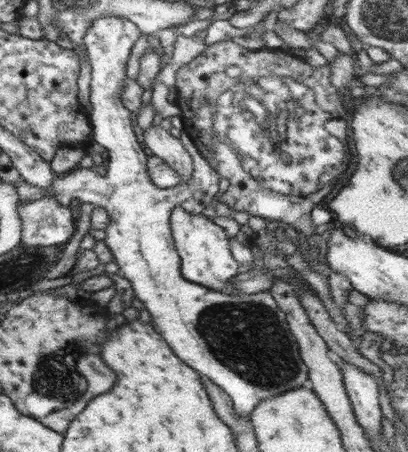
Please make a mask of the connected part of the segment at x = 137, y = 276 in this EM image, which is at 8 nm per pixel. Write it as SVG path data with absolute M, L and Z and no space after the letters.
M115 18L96 19L87 29L83 43L87 48L87 56L92 67L92 81L90 81L92 113L89 115L89 122L93 131L91 133L92 142L100 144L105 149L107 171L102 176L91 168L77 166L65 174L57 175L51 183L53 197L66 206L69 205L69 200L80 199L83 203L103 207L109 213L110 222L104 229L106 237L103 240L113 253L113 261L122 270L122 275L132 284L136 297L150 312L155 328L184 363L188 363L198 373L204 373L212 383L222 388L222 391L230 397L238 417L251 421L250 415L259 401L302 386L308 379L308 368L301 358L296 338L288 329L286 314L278 307L270 291L253 294L210 291L207 287L182 277L181 259L171 231L171 211L194 197L200 199L200 205L202 203L212 205L218 193L220 176L201 156L197 146L183 129L180 142L193 157L193 172L190 179L171 188L161 188L152 183L147 170L149 156L138 143L134 127L132 127L132 112L124 107L121 98L126 88L126 83L124 83L127 77L126 65L128 65L132 47L140 35L140 28L135 23Z

